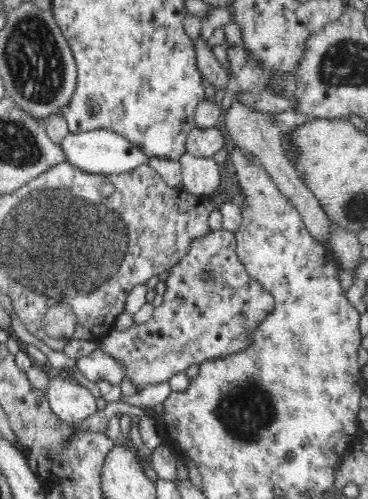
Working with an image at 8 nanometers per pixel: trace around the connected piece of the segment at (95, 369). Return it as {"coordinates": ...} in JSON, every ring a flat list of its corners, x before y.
{"coordinates":[[98,347,92,354,80,358,76,365,80,373,92,382,108,380,110,384,118,387,120,382,127,378,125,366]]}

